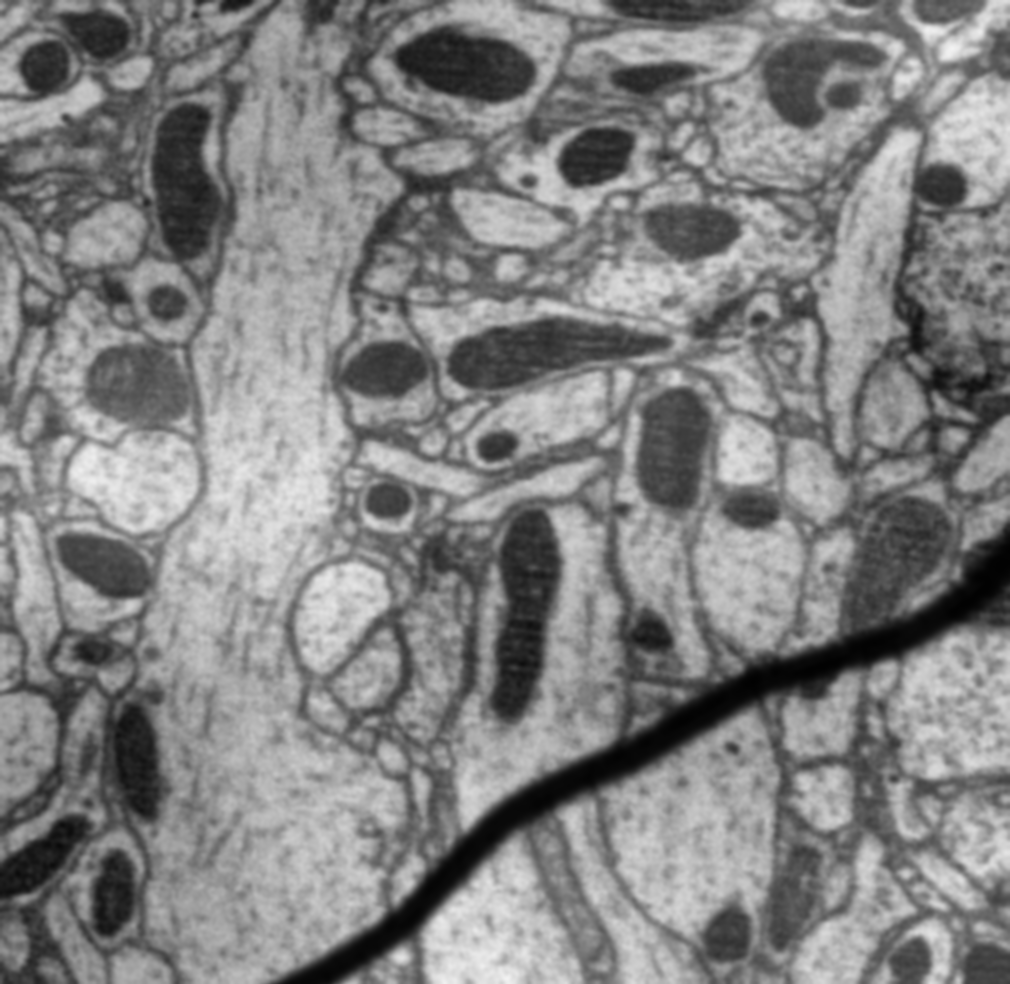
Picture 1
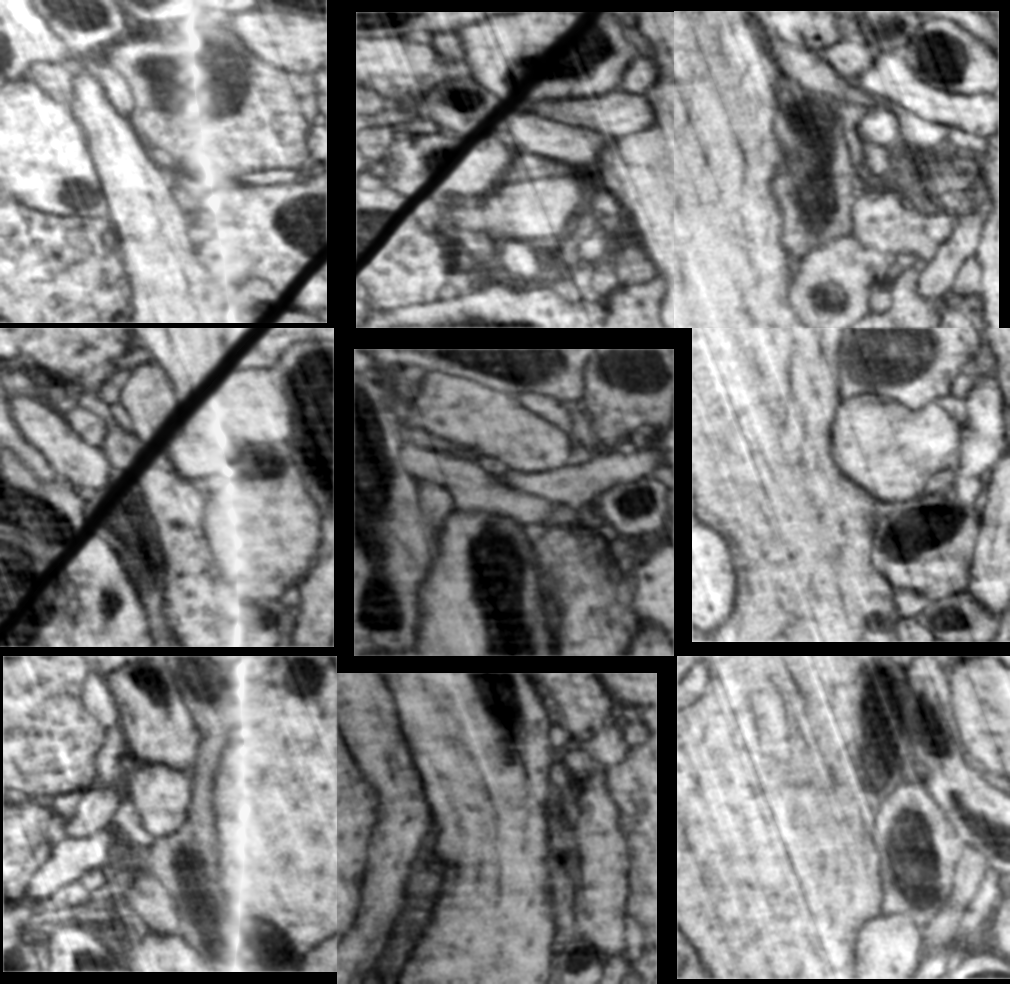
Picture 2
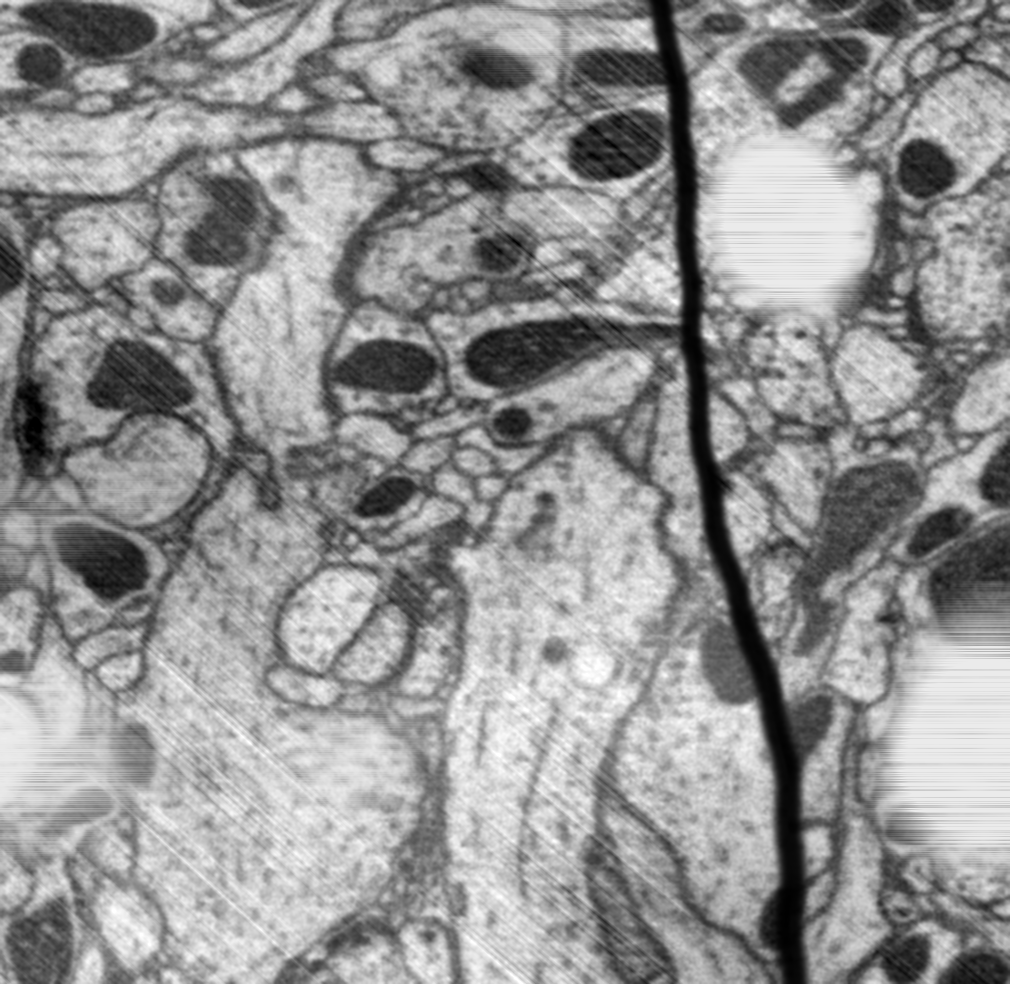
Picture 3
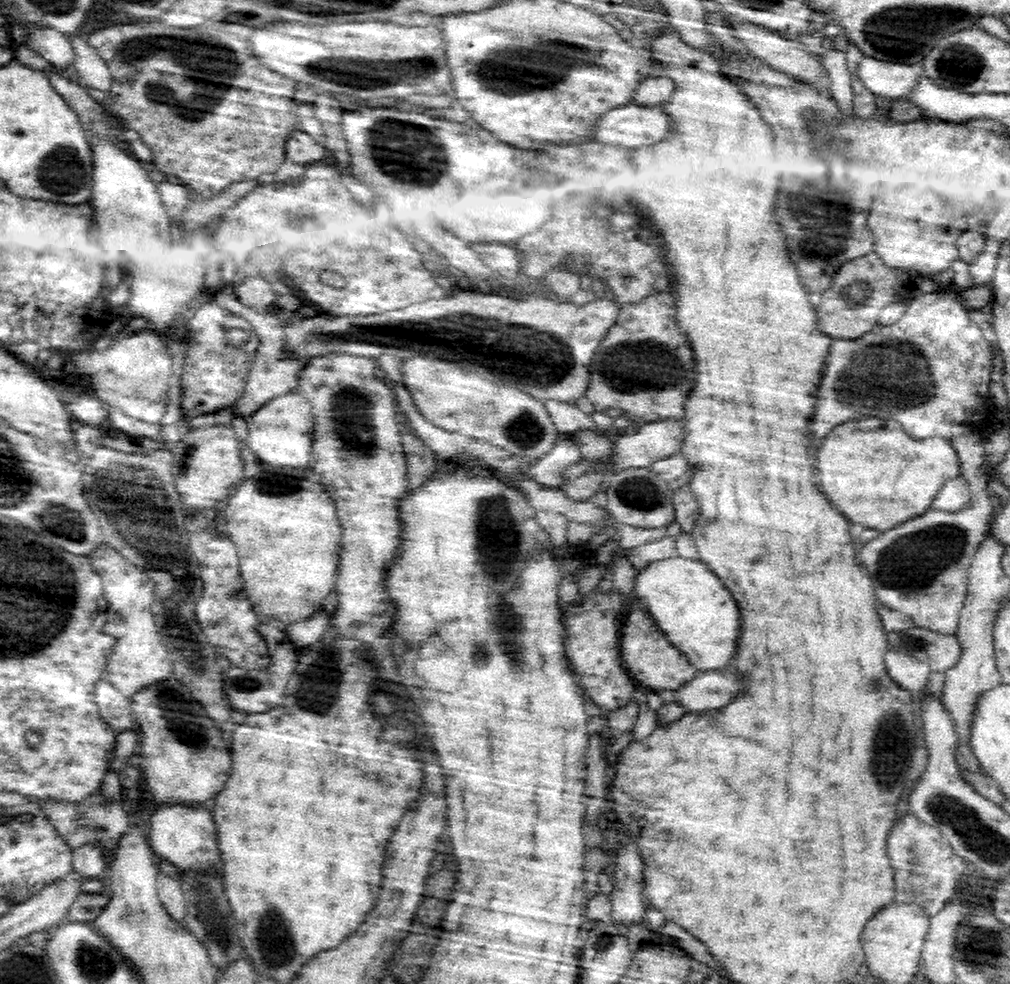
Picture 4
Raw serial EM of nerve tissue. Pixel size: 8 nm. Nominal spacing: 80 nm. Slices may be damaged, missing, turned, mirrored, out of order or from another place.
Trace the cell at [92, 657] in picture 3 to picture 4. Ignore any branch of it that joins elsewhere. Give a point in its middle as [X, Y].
[940, 651]

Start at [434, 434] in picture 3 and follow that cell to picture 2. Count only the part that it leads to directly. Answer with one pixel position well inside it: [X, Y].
[549, 407]

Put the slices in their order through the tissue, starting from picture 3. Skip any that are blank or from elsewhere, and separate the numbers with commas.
3, 4, 1, 2

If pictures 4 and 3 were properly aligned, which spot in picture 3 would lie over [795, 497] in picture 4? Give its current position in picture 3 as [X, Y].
[230, 497]

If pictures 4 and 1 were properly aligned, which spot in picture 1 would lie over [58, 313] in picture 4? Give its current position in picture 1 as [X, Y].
[974, 336]

